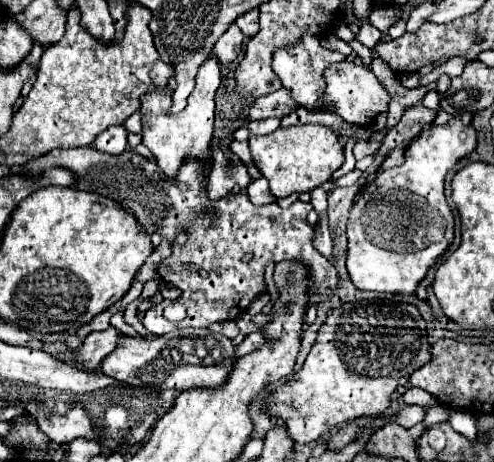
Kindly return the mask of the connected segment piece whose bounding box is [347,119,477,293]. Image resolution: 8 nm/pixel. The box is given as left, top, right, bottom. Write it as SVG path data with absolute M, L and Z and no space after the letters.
M451 119L445 125L431 125L425 129L405 151L405 163L401 167L385 169L377 173L373 185L367 191L367 199L355 201L347 223L349 251L347 271L353 285L361 291L381 293L413 293L419 281L427 275L429 267L447 251L453 243L453 213L445 199L445 175L463 157L477 147L477 135L473 125L463 125L461 119Z

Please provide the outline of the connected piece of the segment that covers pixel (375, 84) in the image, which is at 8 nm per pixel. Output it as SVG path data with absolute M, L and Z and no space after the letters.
M349 61L335 63L329 69L325 69L325 81L327 81L327 89L321 95L319 111L325 109L327 105L331 105L333 111L339 117L343 117L345 121L349 121L353 125L369 127L369 125L373 125L375 117L379 113L385 113L387 107L389 107L389 93L387 93L387 89L379 83L379 79L365 65L355 65L355 63L349 63Z

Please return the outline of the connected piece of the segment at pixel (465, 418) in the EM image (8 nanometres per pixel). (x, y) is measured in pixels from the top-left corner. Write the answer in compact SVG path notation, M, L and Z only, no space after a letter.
M451 409L448 422L453 429L465 436L468 440L474 441L477 436L476 420L470 413L462 409Z

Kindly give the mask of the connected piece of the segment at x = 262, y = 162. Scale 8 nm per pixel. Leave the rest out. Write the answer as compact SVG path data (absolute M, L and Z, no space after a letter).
M299 125L299 127L279 127L275 133L265 137L251 137L253 163L263 177L269 179L271 193L281 199L291 193L309 193L315 187L327 183L331 175L345 163L343 141L323 125Z

